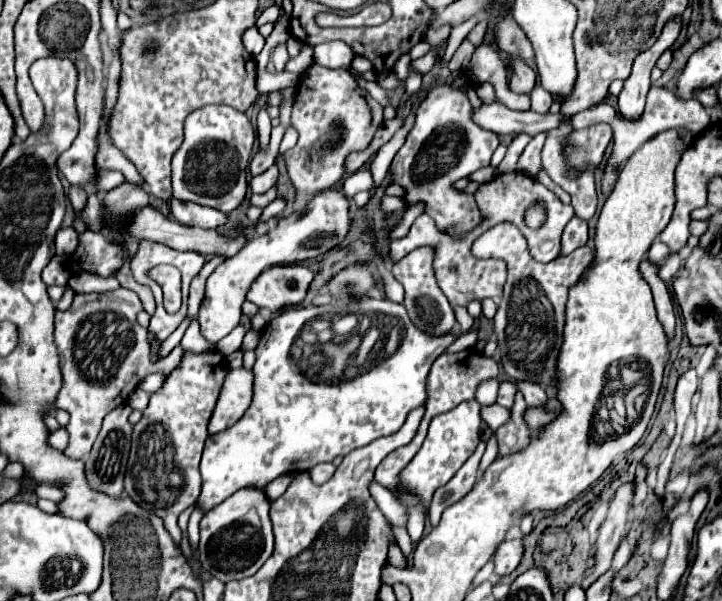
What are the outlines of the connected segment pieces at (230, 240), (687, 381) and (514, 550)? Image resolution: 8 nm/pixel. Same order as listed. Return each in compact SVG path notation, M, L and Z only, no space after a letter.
M151 206L143 208L143 212L139 212L139 216L135 216L135 224L131 224L131 236L135 236L135 240L155 240L155 242L163 242L175 250L193 250L199 254L207 254L207 256L223 256L229 258L233 254L237 254L249 240L249 236L245 232L237 232L233 236L227 236L219 230L203 230L203 228L195 228L195 226L183 226L177 220L171 220L167 216L163 216L161 212L153 210Z
M687 370L679 382L677 382L677 388L675 388L675 410L677 410L677 434L671 442L671 446L679 446L681 442L681 434L683 434L683 426L685 426L685 420L691 412L691 402L693 402L693 396L697 392L697 386L699 386L699 380L697 380L697 374L695 370Z
M515 538L515 540L505 540L499 544L495 556L493 556L493 572L503 576L503 574L511 574L519 562L523 558L523 540Z

